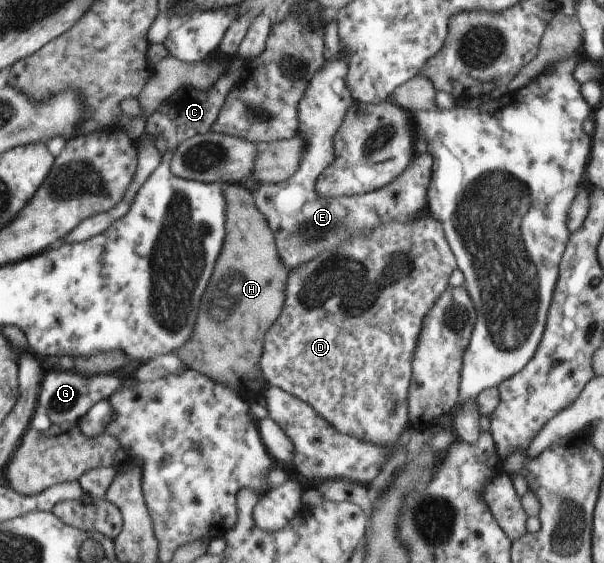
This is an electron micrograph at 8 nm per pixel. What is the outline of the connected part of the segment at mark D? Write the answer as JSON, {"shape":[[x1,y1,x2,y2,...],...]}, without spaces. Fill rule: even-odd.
{"shape":[[416,217,413,221,388,221,378,225,376,229,372,229,366,235,356,235,342,243,338,249,340,251,332,251,332,253,320,253,318,257,298,265,298,269,288,271,288,279,286,279,286,287,284,287,284,305,282,311,276,321,270,325,270,329,266,329,264,341,262,341,262,353,260,353,260,379,267,386,278,387,293,397,300,398,307,405,314,409,318,416,321,416,328,425,332,425,332,429,344,433,344,435,354,435,362,441,368,441,372,445,382,445,384,449,392,449,394,453,390,453,390,457,386,457,386,463,382,465,380,473,377,477,368,483,367,494,369,498,378,497,378,491,382,491,386,485,392,483,392,475,400,473,404,461,408,458,408,451,398,443,400,435,404,433,408,425,406,419,406,393,408,393,408,385,410,385,411,375,411,355,414,352,418,333,422,329,422,317,426,315,426,311,432,307,432,303,436,303,441,293,449,287,448,277,450,273,457,268,457,261,453,251,449,247,448,239,444,234,444,227,441,222,430,217]]}

